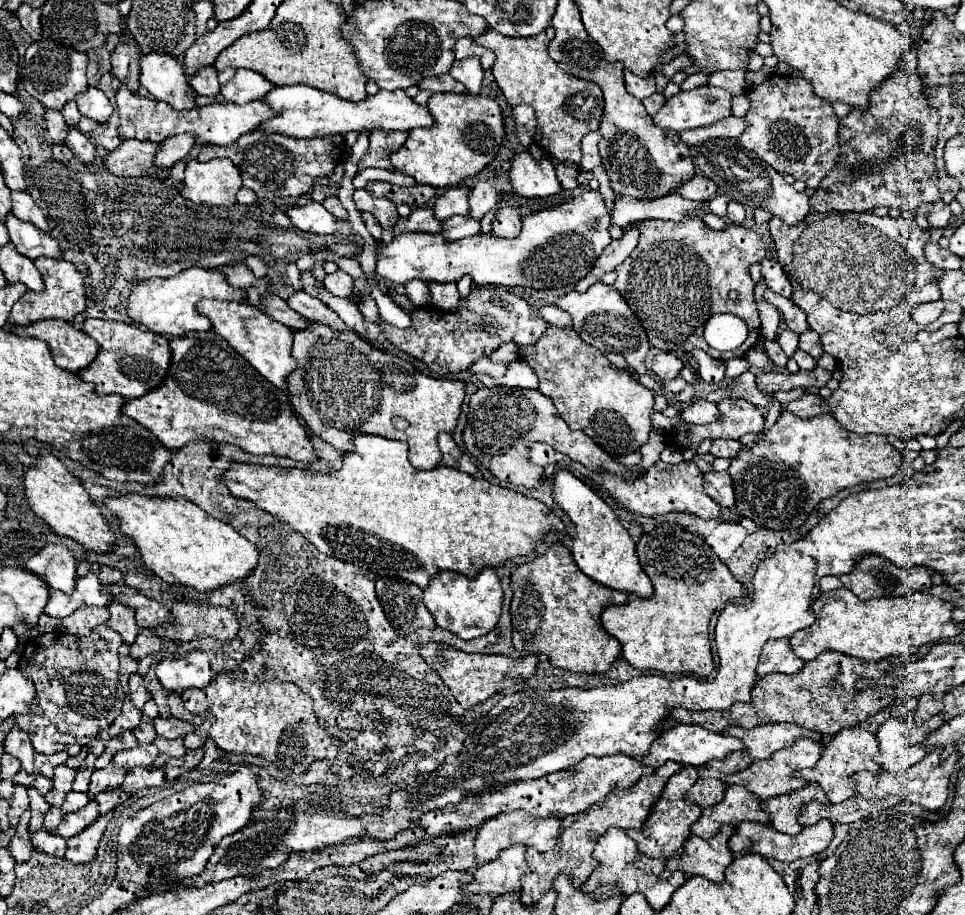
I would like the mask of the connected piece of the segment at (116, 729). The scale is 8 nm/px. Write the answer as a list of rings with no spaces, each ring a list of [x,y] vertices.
[[[127,697],[127,699],[123,701],[123,709],[121,709],[119,717],[113,721],[113,725],[111,725],[111,729],[109,729],[109,735],[115,737],[115,735],[119,735],[123,729],[135,729],[139,723],[141,723],[141,711],[139,711],[139,709],[131,703],[131,699]]]

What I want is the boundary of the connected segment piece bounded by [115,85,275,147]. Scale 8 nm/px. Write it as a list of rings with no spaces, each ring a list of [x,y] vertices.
[[[125,85],[119,87],[117,95],[117,111],[119,111],[119,137],[121,139],[139,139],[139,141],[151,141],[161,143],[167,137],[179,135],[179,133],[193,133],[197,147],[201,145],[231,145],[235,143],[243,133],[253,131],[261,121],[271,119],[275,113],[269,109],[263,101],[251,101],[247,105],[235,105],[235,103],[213,103],[207,107],[195,107],[177,111],[171,105],[155,99],[147,99],[139,93],[129,93]]]

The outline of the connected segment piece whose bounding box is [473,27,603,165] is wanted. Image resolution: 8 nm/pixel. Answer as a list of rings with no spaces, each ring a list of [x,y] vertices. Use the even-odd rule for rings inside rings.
[[[547,27],[543,33],[527,37],[527,39],[513,39],[503,37],[495,29],[487,29],[483,35],[473,37],[475,43],[479,43],[485,49],[491,49],[497,55],[497,61],[493,65],[493,77],[503,91],[509,105],[521,105],[527,103],[537,113],[537,131],[535,131],[535,143],[549,153],[551,157],[579,165],[581,161],[581,149],[579,141],[585,133],[599,129],[599,121],[603,115],[603,93],[601,89],[583,79],[575,79],[567,73],[563,73],[557,63],[547,55],[547,45],[553,39],[553,27]],[[575,115],[593,115],[589,119],[577,119]]]

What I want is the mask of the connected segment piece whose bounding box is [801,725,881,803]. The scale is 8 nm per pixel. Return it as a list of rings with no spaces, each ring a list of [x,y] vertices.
[[[847,727],[843,729],[839,735],[835,735],[831,739],[829,745],[825,745],[821,759],[817,761],[817,765],[813,769],[807,769],[801,773],[801,777],[805,777],[809,783],[817,783],[823,787],[823,791],[827,793],[831,803],[841,803],[849,797],[855,795],[855,781],[853,775],[857,771],[871,771],[877,773],[881,767],[873,761],[873,757],[877,755],[877,737],[861,727]]]

